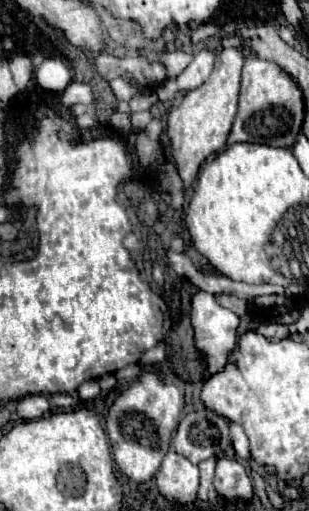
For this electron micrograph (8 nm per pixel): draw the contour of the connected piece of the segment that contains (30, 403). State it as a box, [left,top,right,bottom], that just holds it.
[17,396,49,420]

